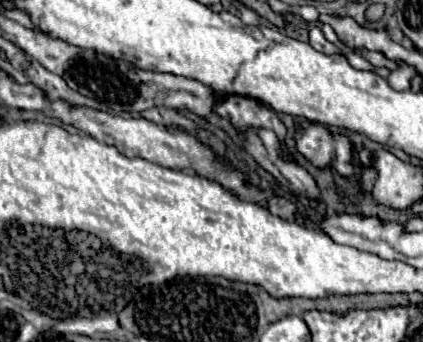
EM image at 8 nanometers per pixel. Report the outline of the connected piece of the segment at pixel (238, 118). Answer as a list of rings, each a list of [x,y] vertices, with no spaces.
[[[228,96],[214,108],[222,118],[232,120],[232,126],[238,130],[246,130],[248,126],[254,128],[270,128],[276,132],[276,136],[282,142],[284,150],[284,136],[286,136],[286,126],[278,120],[276,112],[270,110],[268,106],[260,104],[254,98],[246,96]]]

